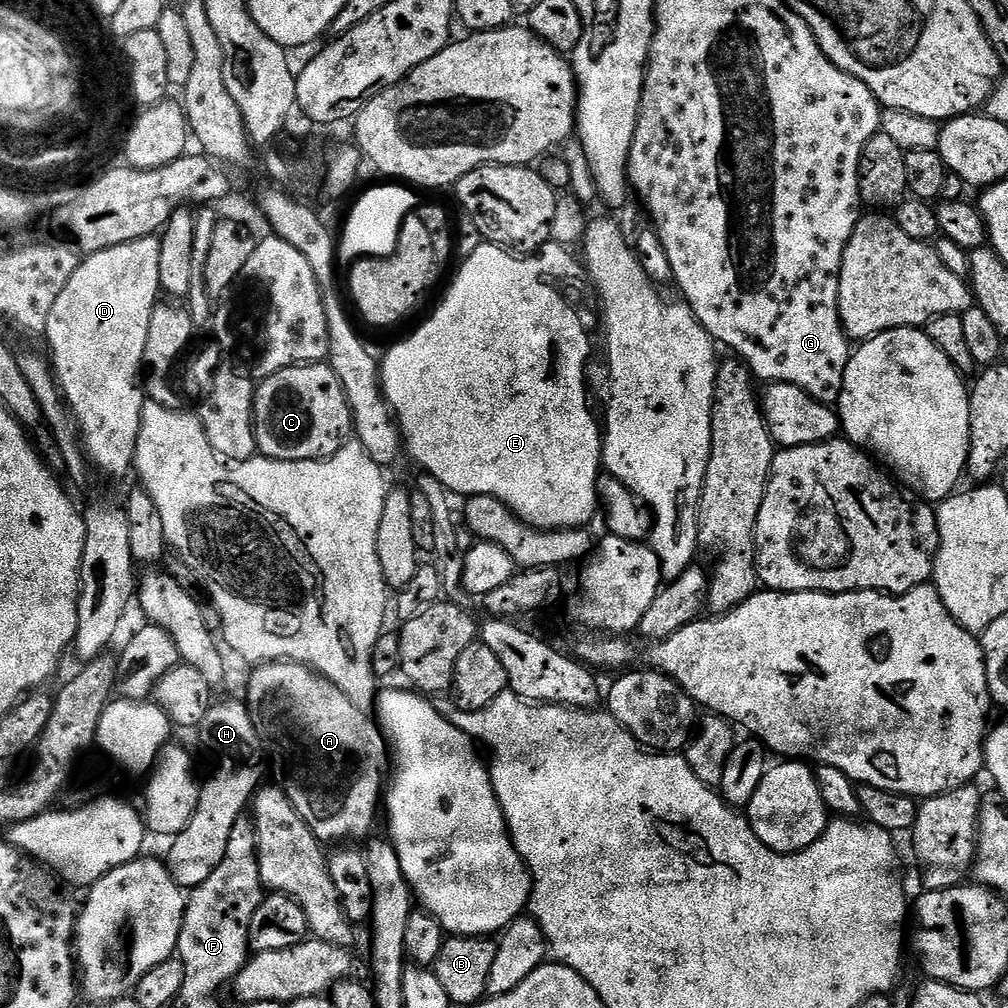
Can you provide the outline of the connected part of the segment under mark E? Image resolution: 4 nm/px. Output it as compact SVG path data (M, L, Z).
M481 242L478 246L478 250L474 250L474 254L470 254L470 258L463 261L459 266L460 269L456 272L456 277L452 280L452 285L448 288L448 293L444 296L444 301L437 306L432 312L432 317L413 334L409 340L400 340L388 353L385 354L384 360L379 361L380 366L380 386L384 390L384 400L387 402L388 407L392 409L396 423L400 425L400 438L402 441L403 451L406 456L409 456L414 463L420 467L419 471L421 473L438 478L438 482L442 482L442 486L447 488L449 493L456 494L456 492L461 492L461 497L467 498L470 496L493 496L498 498L498 502L502 502L508 507L508 509L513 512L518 518L522 518L528 523L531 528L542 528L545 530L555 530L557 528L578 528L583 529L584 524L588 524L592 520L592 515L597 515L598 512L598 499L597 499L597 488L596 481L602 475L602 424L596 416L592 413L592 408L588 405L588 396L590 400L590 384L586 379L586 373L589 371L588 359L592 356L592 340L588 337L588 332L584 329L584 324L580 321L580 316L575 312L577 310L571 303L565 300L564 293L558 287L555 288L548 280L560 280L563 276L568 276L571 272L581 271L582 264L579 259L576 260L571 256L569 249L563 244L553 244L551 242L542 245L540 249L535 254L513 254L511 251L505 250L498 244L489 244L487 242Z

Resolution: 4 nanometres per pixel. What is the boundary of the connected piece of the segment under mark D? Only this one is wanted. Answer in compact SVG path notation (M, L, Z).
M154 235L85 255L70 282L66 282L62 294L58 294L54 310L50 310L46 341L52 347L52 371L64 395L64 403L80 429L89 465L108 476L124 476L134 468L142 410L146 403L140 368L142 372L146 334L150 334L150 318L158 303L156 295L162 292L158 278L159 249L159 235Z

